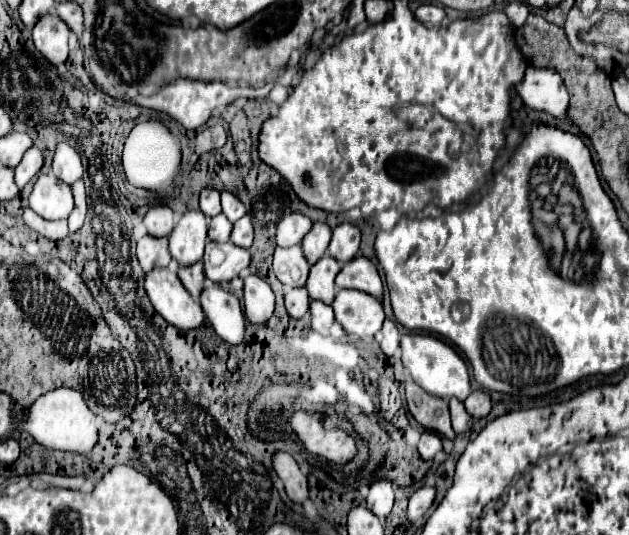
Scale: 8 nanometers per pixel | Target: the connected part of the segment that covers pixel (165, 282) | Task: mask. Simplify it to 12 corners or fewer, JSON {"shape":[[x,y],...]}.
{"shape":[[174,269],[146,273],[154,309],[182,331],[206,315]]}

